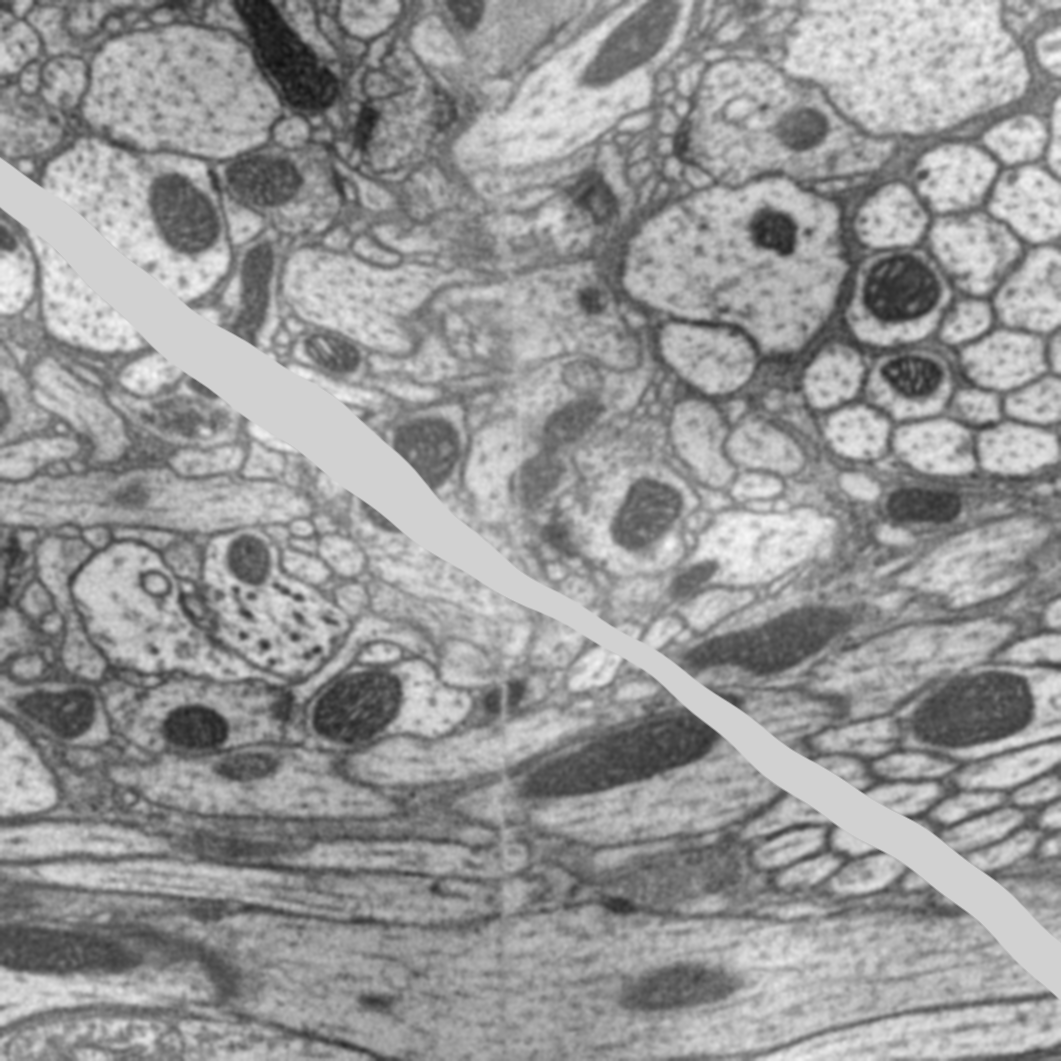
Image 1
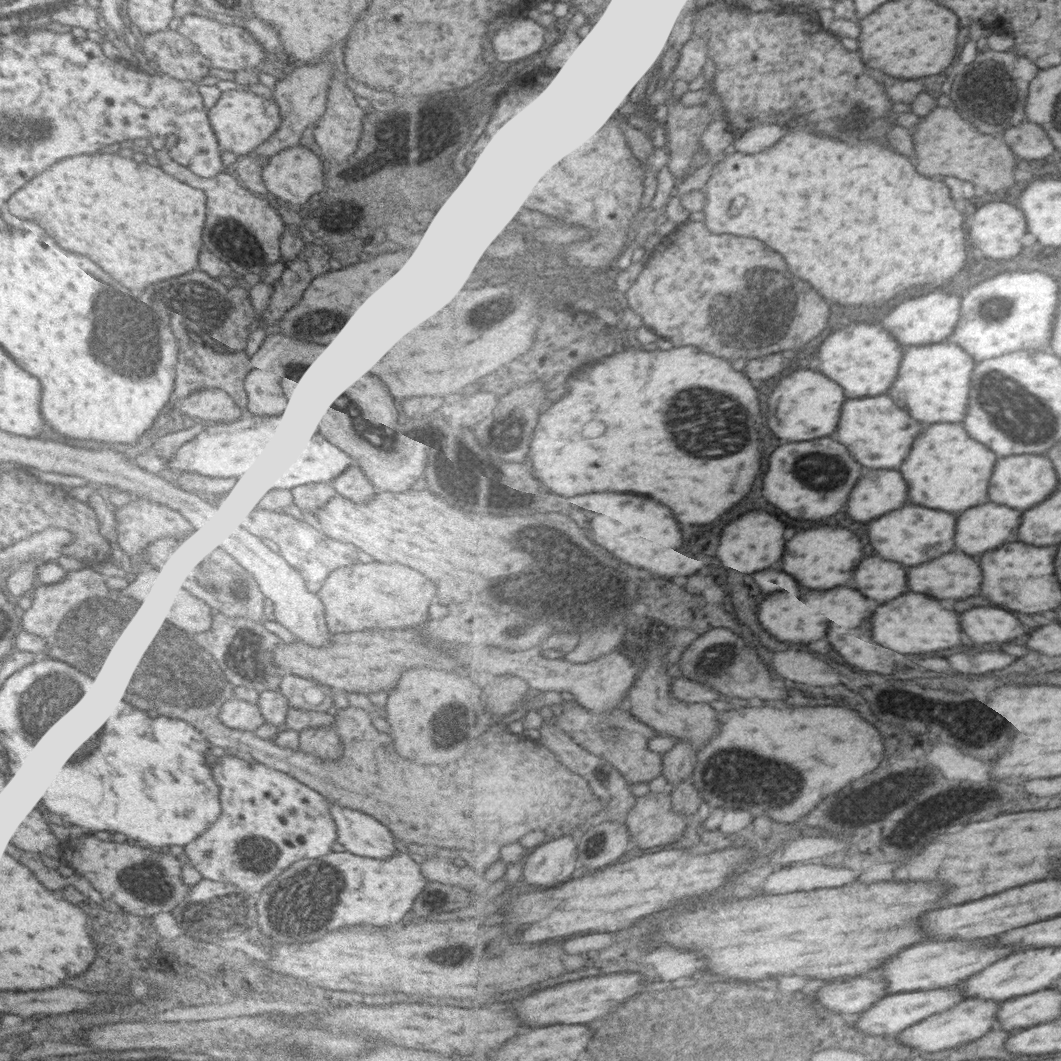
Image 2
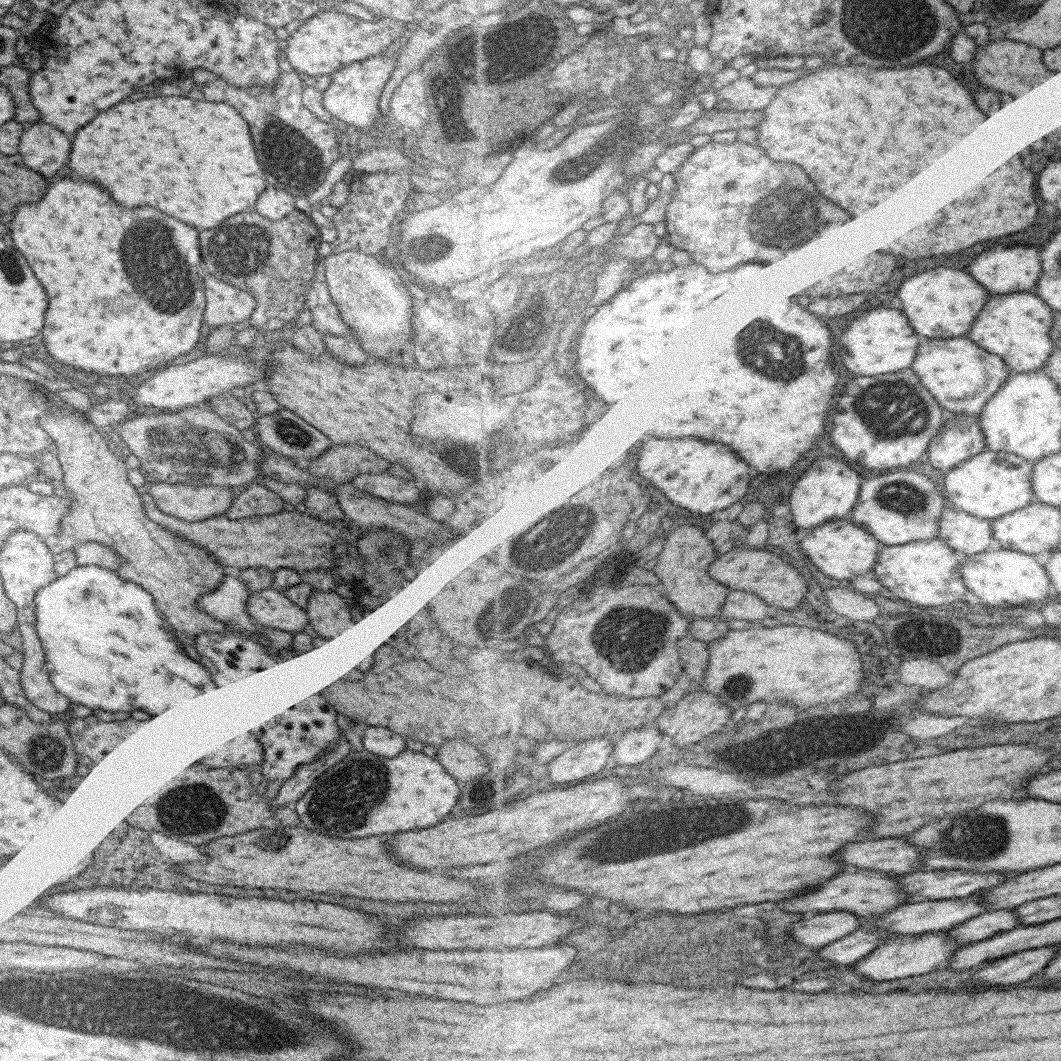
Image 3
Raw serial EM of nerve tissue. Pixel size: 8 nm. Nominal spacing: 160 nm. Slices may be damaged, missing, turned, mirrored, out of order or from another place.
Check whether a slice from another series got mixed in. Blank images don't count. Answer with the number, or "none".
none

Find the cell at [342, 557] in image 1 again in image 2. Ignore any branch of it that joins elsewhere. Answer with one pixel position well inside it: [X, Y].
[324, 743]

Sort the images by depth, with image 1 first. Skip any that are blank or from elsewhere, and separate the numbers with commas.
1, 3, 2

